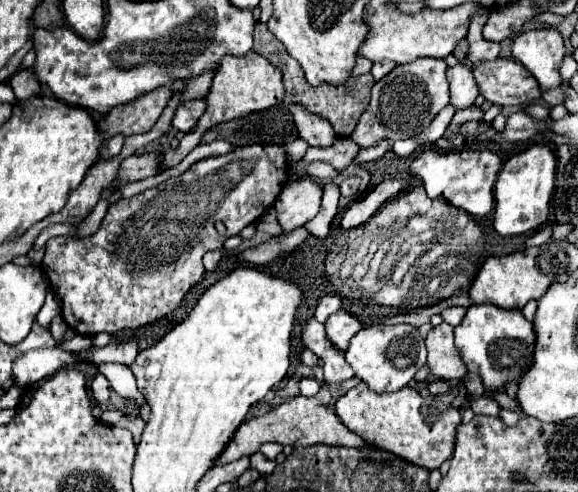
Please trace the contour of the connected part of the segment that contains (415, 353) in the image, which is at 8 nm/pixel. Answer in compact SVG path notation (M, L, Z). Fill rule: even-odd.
M373 324L361 328L353 340L349 342L349 348L345 350L347 362L355 370L355 376L361 378L373 392L393 392L411 382L415 372L425 364L425 342L419 330L411 324L395 324L395 326L383 326Z

